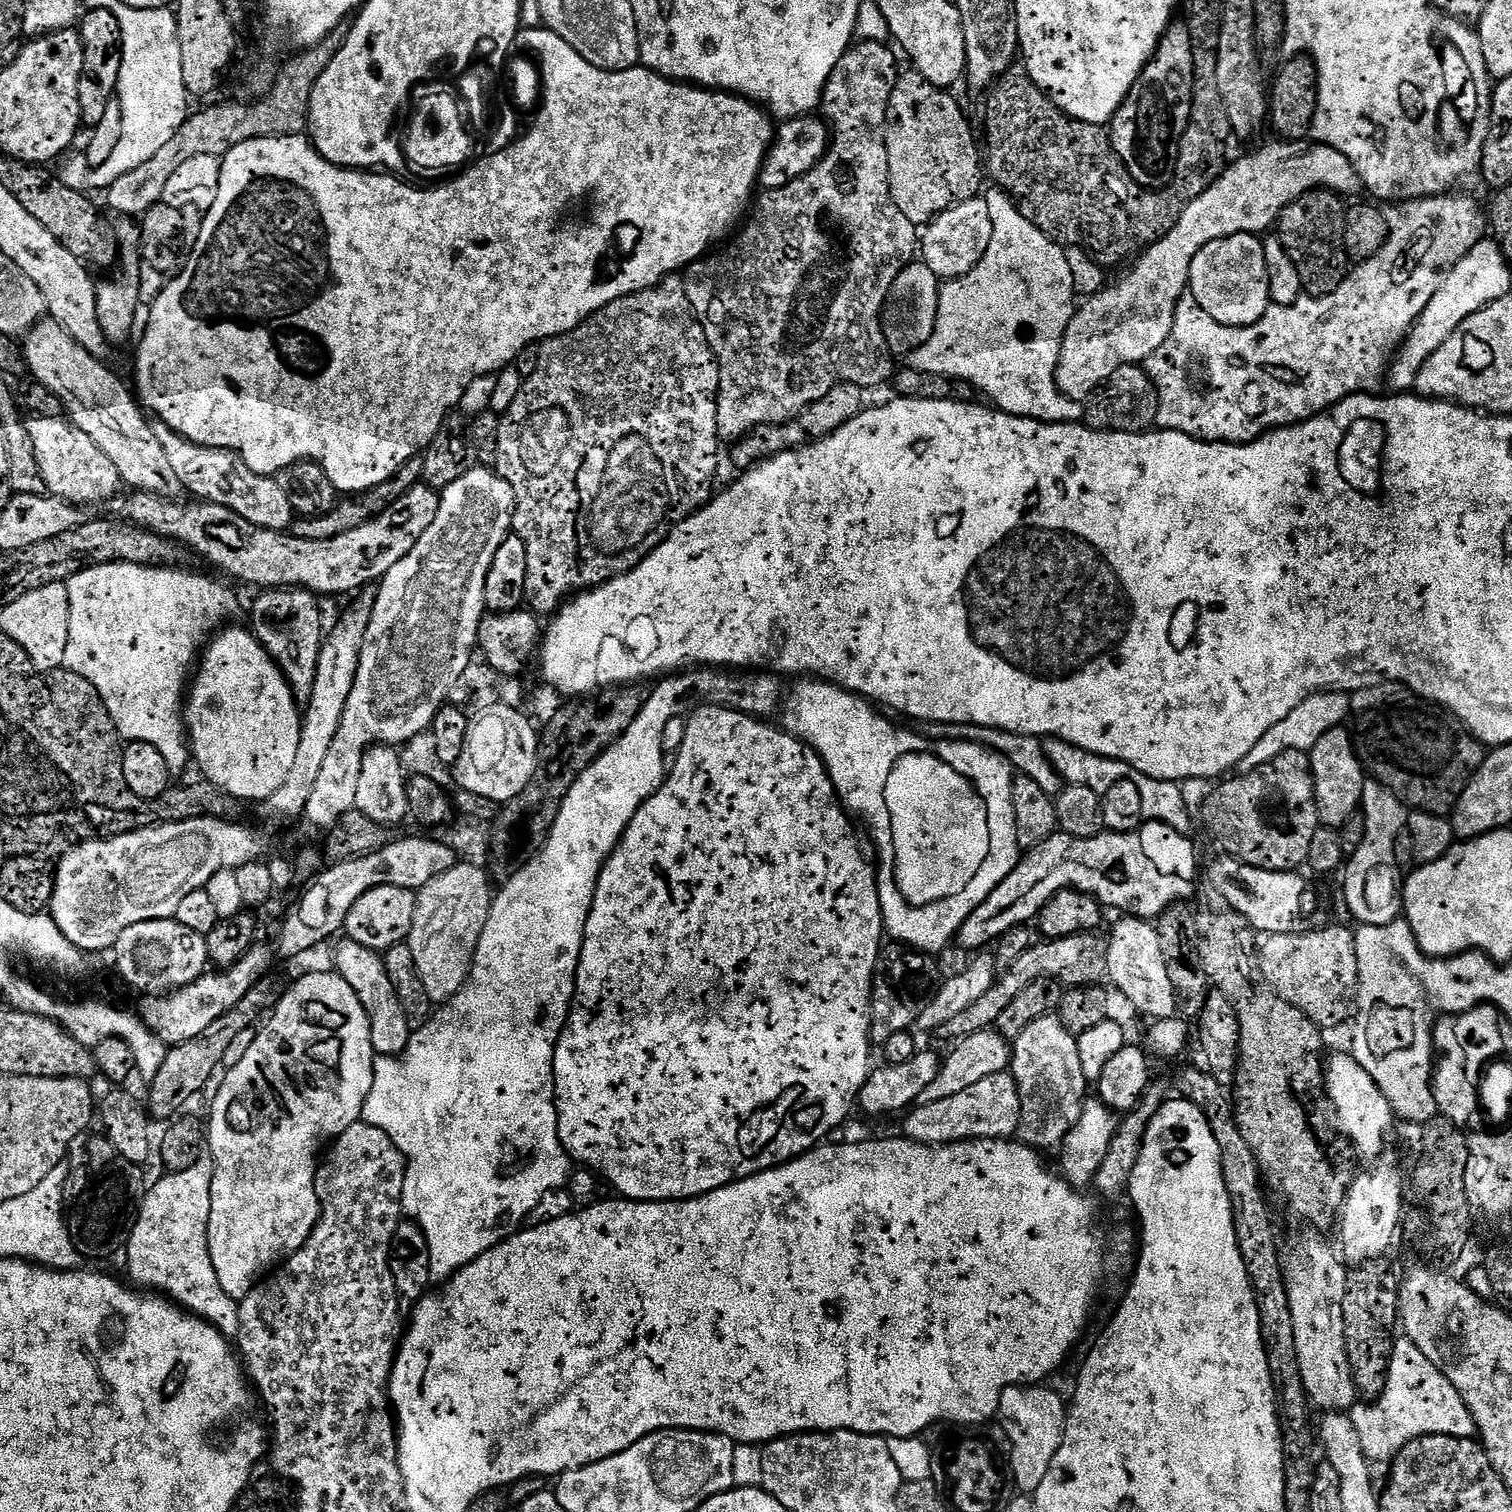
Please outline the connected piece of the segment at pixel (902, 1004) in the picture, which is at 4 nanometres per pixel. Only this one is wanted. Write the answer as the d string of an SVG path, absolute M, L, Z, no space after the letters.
M908 946L885 947L876 959L876 969L872 972L872 997L870 998L871 1039L883 1046L886 1038L893 1034L916 1028L916 1020L926 1010L928 1001L938 991L936 968L928 961L929 957Z

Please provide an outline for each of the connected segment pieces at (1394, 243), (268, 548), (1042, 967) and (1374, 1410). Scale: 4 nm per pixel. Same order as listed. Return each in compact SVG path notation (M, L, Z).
M1425 194L1419 198L1408 198L1403 202L1393 203L1389 208L1392 209L1387 209L1384 212L1388 223L1388 240L1382 246L1382 250L1378 250L1378 254L1374 254L1374 258L1357 263L1355 265L1356 272L1349 271L1329 296L1305 295L1288 307L1270 306L1260 320L1252 325L1240 327L1220 325L1214 318L1210 318L1205 310L1202 310L1202 306L1195 301L1191 294L1181 296L1180 301L1176 304L1174 322L1166 342L1162 342L1162 346L1158 346L1158 350L1150 354L1142 365L1143 371L1150 377L1150 383L1154 389L1155 427L1166 432L1181 432L1187 436L1193 436L1195 440L1211 440L1213 444L1249 444L1252 440L1257 440L1258 437L1264 435L1265 432L1286 428L1289 424L1300 424L1303 420L1310 419L1311 416L1327 412L1339 400L1345 400L1347 396L1375 393L1379 389L1376 387L1379 384L1381 387L1385 383L1386 369L1389 367L1394 353L1404 343L1405 336L1412 329L1412 323L1418 319L1422 310L1430 302L1434 291L1434 281L1441 273L1460 261L1474 245L1479 244L1486 232L1485 213L1481 206L1479 208L1468 196L1431 196L1431 194Z
M421 482L402 494L386 514L378 514L366 526L346 530L346 534L334 538L311 540L254 526L254 522L246 522L246 518L217 504L184 504L137 491L128 495L132 496L124 500L125 521L174 540L189 553L197 552L218 571L244 584L253 584L256 590L305 588L320 598L344 596L347 592L356 594L383 580L390 569L414 550L418 538L430 530L430 522L434 522L440 509L440 492Z
M1085 934L1033 943L1032 947L1026 950L1026 954L1019 956L1010 968L1003 969L997 975L990 990L986 990L986 994L982 994L982 998L978 998L974 1006L961 1010L955 1018L950 1018L950 1022L942 1022L938 1036L944 1040L959 1042L970 1038L970 1034L995 1029L998 1014L1002 1014L1002 1010L1006 1010L1006 1006L1010 1006L1010 1002L1014 1002L1014 998L1018 998L1018 994L1022 994L1022 990L1026 990L1030 982L1055 980L1065 989L1099 985L1100 979L1103 981L1106 976L1105 949L1096 938L1095 935Z
M1406 1338L1393 1343L1392 1355L1388 1357L1387 1375L1375 1397L1376 1403L1357 1403L1351 1409L1350 1419L1358 1434L1359 1445L1364 1456L1372 1461L1391 1463L1410 1441L1422 1436L1463 1436L1477 1435L1476 1423L1462 1402L1458 1390L1452 1383Z

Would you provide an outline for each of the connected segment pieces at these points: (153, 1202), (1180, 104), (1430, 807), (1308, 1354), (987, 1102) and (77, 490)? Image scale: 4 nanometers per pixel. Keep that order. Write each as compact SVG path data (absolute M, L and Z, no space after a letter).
M206 1154L190 1170L168 1172L145 1191L128 1234L128 1272L133 1285L171 1300L191 1315L213 1324L222 1335L234 1338L240 1333L240 1305L222 1290L208 1245L213 1167L211 1155Z
M1173 22L1169 24L1164 36L1158 42L1152 59L1144 64L1139 78L1120 103L1120 109L1112 115L1110 121L1110 143L1117 158L1124 163L1124 168L1132 176L1132 181L1143 188L1159 190L1174 175L1176 148L1180 144L1182 134L1188 125L1192 113L1192 84L1194 78L1194 50L1190 46L1190 30L1187 23Z
M1404 710L1359 713L1352 749L1365 773L1387 792L1393 792L1401 805L1417 812L1447 813L1468 785L1468 777L1483 762L1485 745L1471 738L1460 744L1442 721L1424 712L1400 711Z
M1320 1236L1302 1237L1297 1244L1289 1246L1288 1252L1286 1248L1282 1256L1284 1281L1290 1298L1290 1314L1294 1318L1294 1350L1298 1350L1298 1370L1302 1374L1304 1389L1315 1407L1317 1404L1320 1408L1328 1408L1324 1410L1332 1414L1351 1409L1358 1400L1358 1391L1347 1362L1346 1339L1343 1337L1342 1302L1349 1269L1337 1253L1336 1256L1332 1253L1331 1246Z
M1011 1071L990 1074L990 1078L982 1078L982 1082L962 1090L962 1094L954 1094L954 1098L916 1104L904 1118L903 1135L919 1144L953 1144L959 1140L1006 1140L1018 1133L1018 1086Z
M32 416L27 425L30 442L34 444L34 458L38 458L38 470L44 479L45 489L51 495L77 506L104 504L115 498L116 491L122 488L118 469L114 467L114 462L110 462L110 458L106 458L106 454L102 454L102 450L98 450L98 446L94 446L90 434L82 434L82 430L75 428L67 419L57 416Z

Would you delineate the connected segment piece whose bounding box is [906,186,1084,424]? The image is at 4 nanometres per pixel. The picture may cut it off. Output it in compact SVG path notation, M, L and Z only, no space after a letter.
M992 186L989 187L989 192L986 192L986 199L988 201L988 209L990 210L990 218L992 219L992 237L990 238L990 246L986 250L986 254L978 262L978 266L974 266L974 270L970 270L970 274L966 276L960 276L956 280L947 281L940 289L940 297L938 298L938 314L936 315L936 325L934 330L930 334L930 338L927 340L921 348L916 348L912 352L907 353L906 364L907 367L913 368L914 370L922 370L923 372L929 372L930 374L946 374L947 376L953 376L956 380L964 380L967 384L972 385L973 389L977 393L985 392L989 396L991 403L995 405L999 411L1010 414L1011 416L1021 416L1022 418L1030 418L1031 420L1041 420L1044 424L1074 424L1083 421L1084 418L1084 404L1079 400L1071 400L1069 396L1064 396L1056 389L1056 362L1058 360L1058 354L1060 353L1060 347L1062 346L1062 338L1066 334L1068 324L1072 320L1072 313L1074 311L1074 303L1072 304L1072 292L1074 293L1074 285L1072 283L1072 275L1070 274L1070 264L1065 252L1065 249L1061 245L1055 244L1051 238L1049 238L1045 232L1037 226L1037 224L1031 224L1027 218L1016 209L1015 202L1012 198L1006 195L1005 192L1000 191L999 188Z

